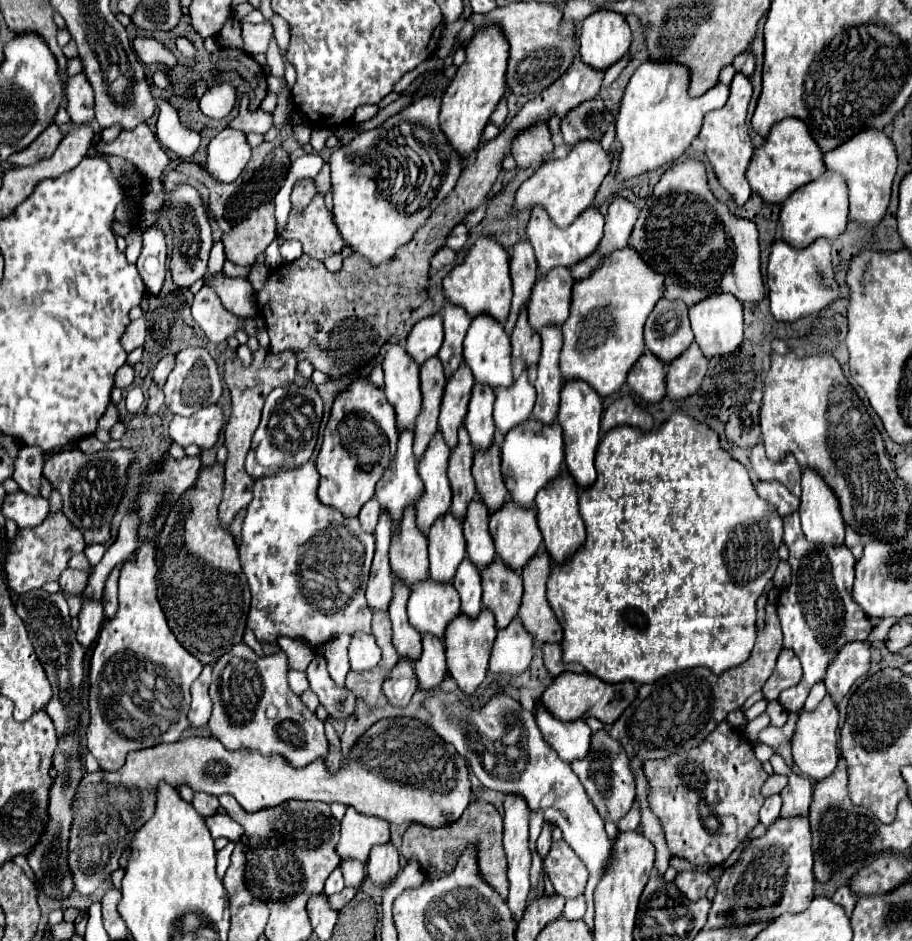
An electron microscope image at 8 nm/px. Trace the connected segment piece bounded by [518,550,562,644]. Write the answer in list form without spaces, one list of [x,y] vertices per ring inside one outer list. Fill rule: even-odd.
[[[546,550],[532,556],[524,566],[524,596],[518,616],[536,642],[562,642],[562,628],[546,600],[546,580],[550,574],[550,556]]]

